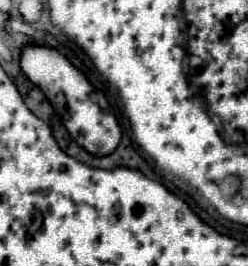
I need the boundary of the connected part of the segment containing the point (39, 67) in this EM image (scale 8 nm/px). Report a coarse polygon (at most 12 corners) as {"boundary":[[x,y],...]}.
{"boundary":[[27,44],[23,74],[87,100],[93,86],[55,48]]}

